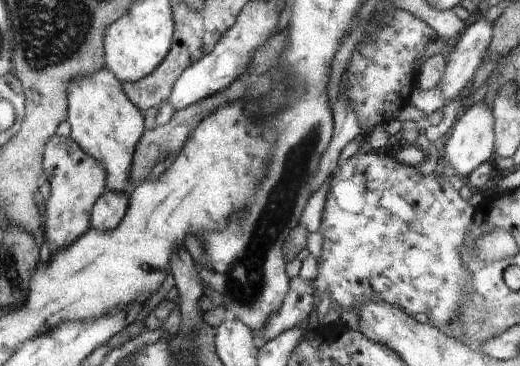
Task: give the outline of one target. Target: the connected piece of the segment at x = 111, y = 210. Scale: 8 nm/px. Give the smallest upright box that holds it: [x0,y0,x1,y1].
[90,188,129,231]

